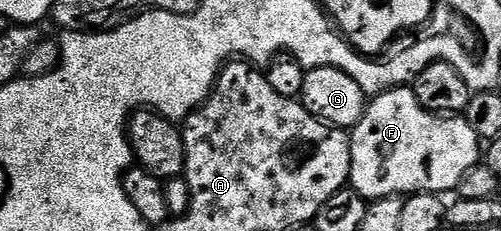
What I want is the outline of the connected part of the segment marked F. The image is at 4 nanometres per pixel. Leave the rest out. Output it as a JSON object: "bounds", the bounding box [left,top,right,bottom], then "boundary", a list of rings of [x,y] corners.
{"bounds":[350,87,482,200],"boundary":[[[411,87],[390,88],[386,92],[373,95],[367,101],[364,113],[356,127],[351,129],[350,146],[350,187],[363,200],[381,200],[387,196],[403,197],[413,192],[451,193],[462,182],[466,170],[470,170],[482,160],[482,141],[460,114],[437,114],[427,112],[418,102]]]}

